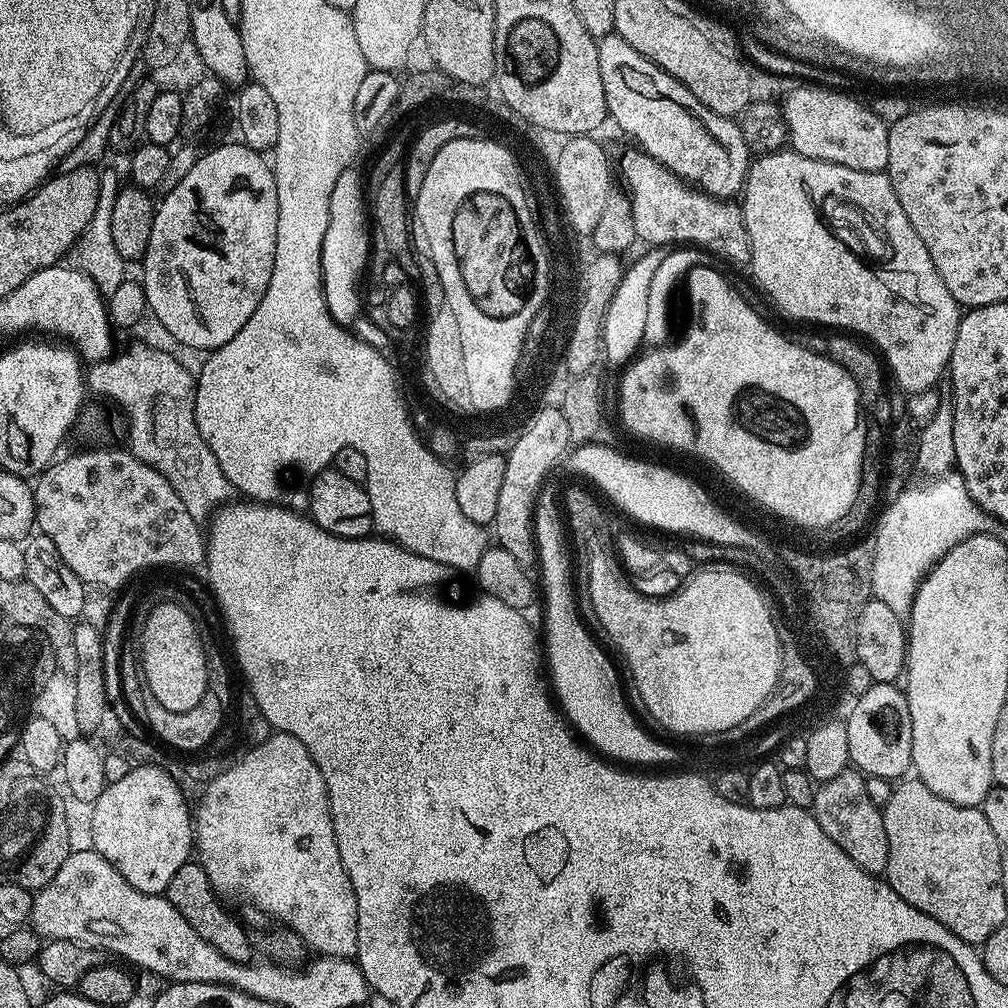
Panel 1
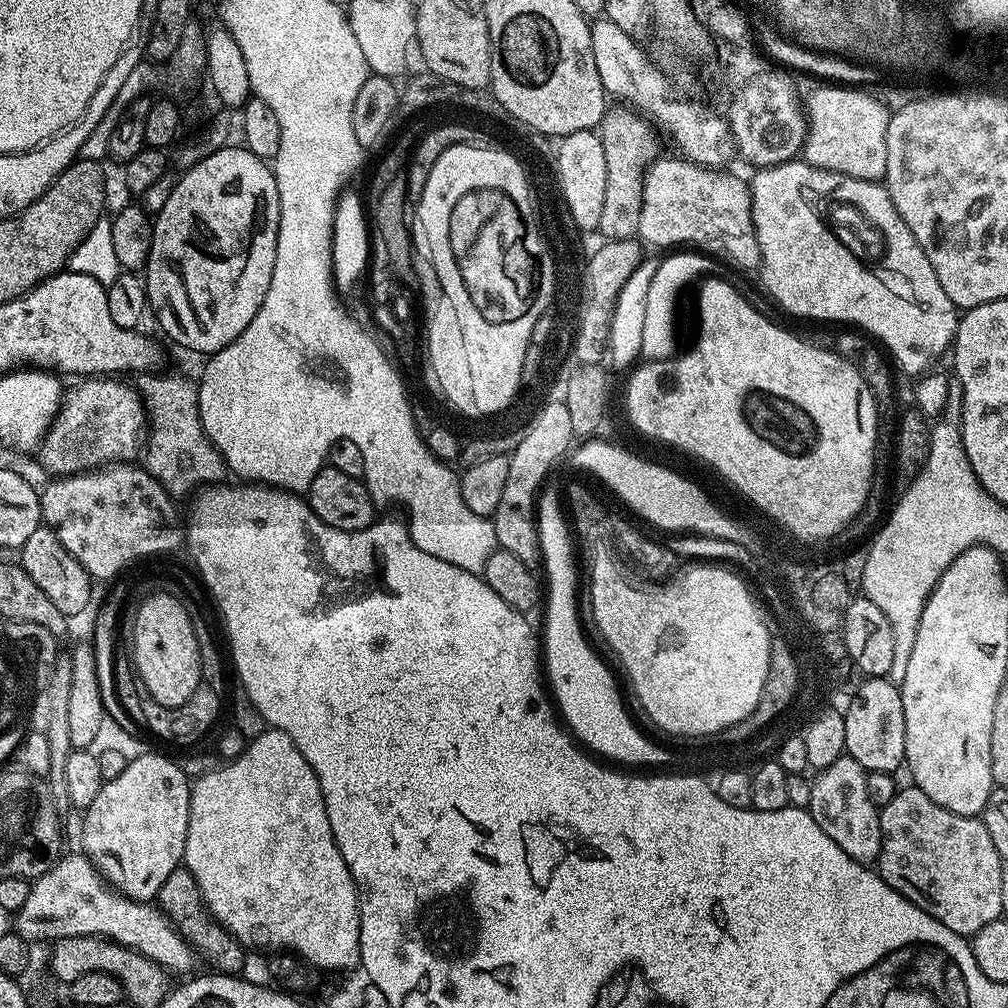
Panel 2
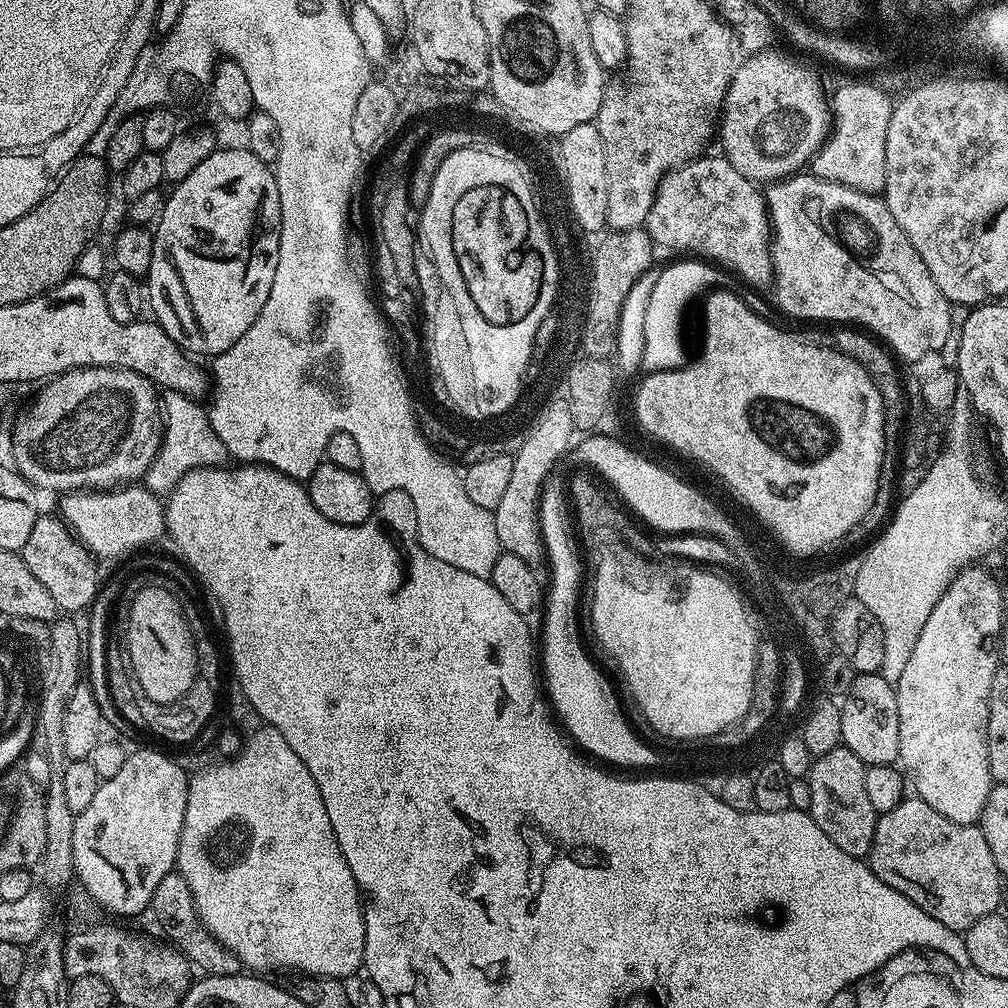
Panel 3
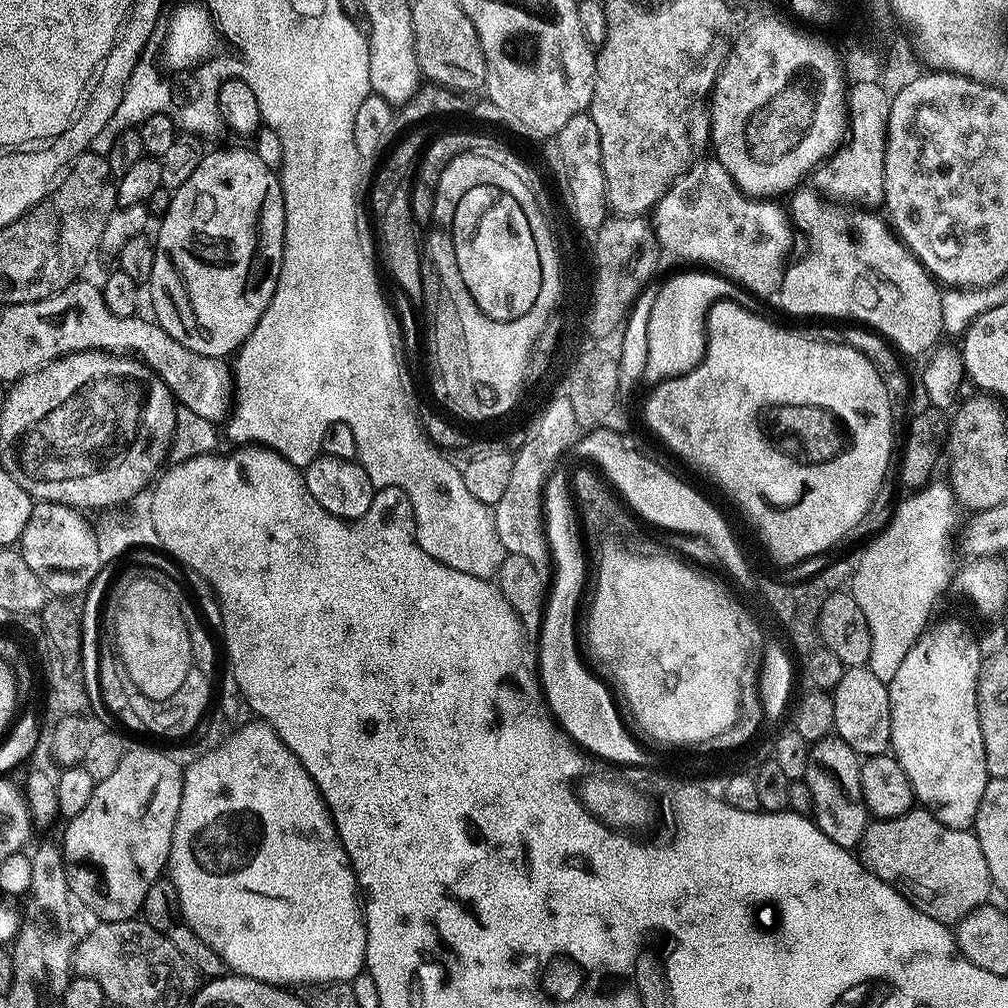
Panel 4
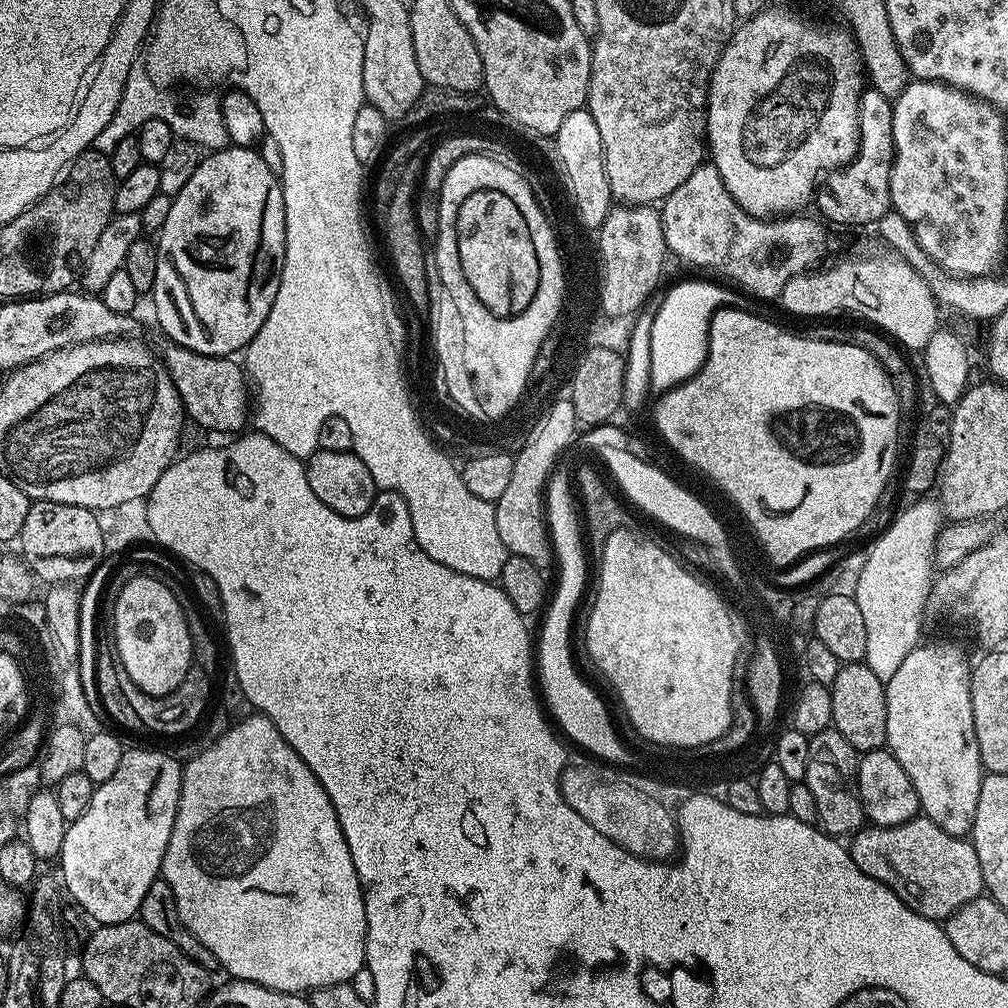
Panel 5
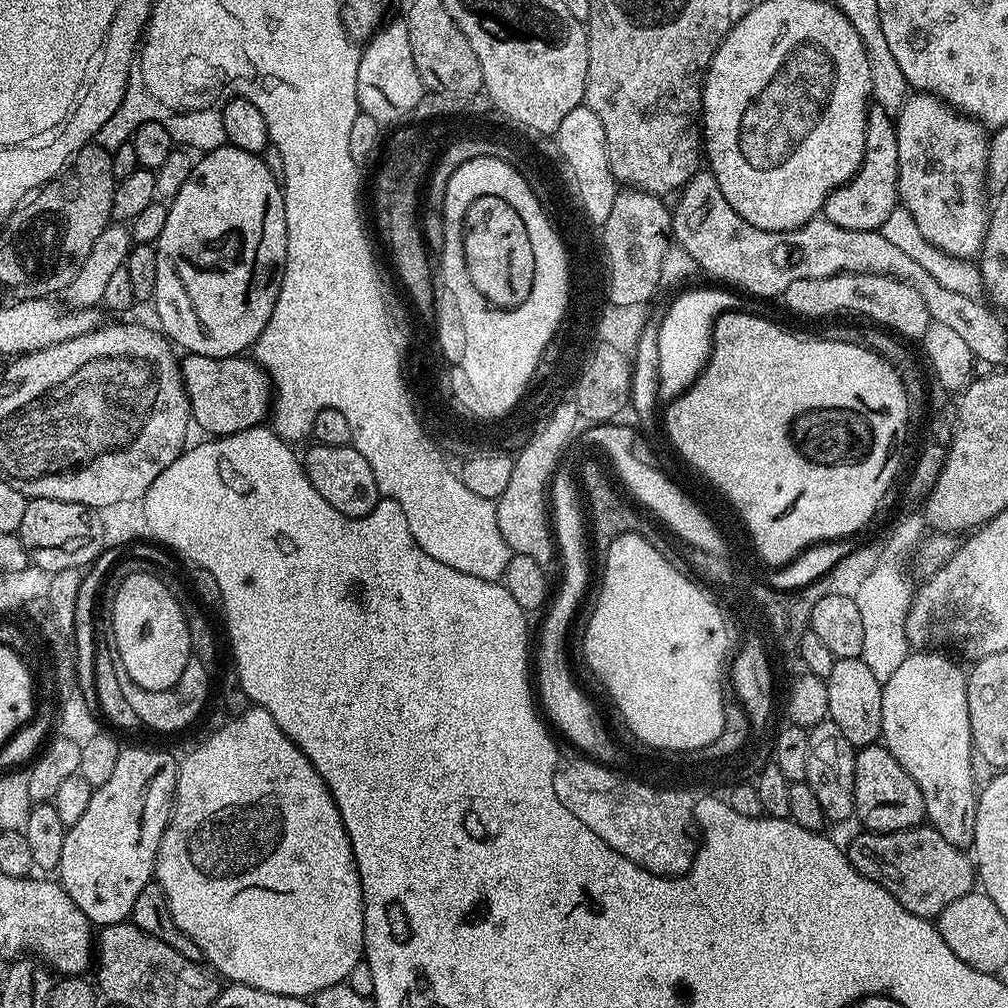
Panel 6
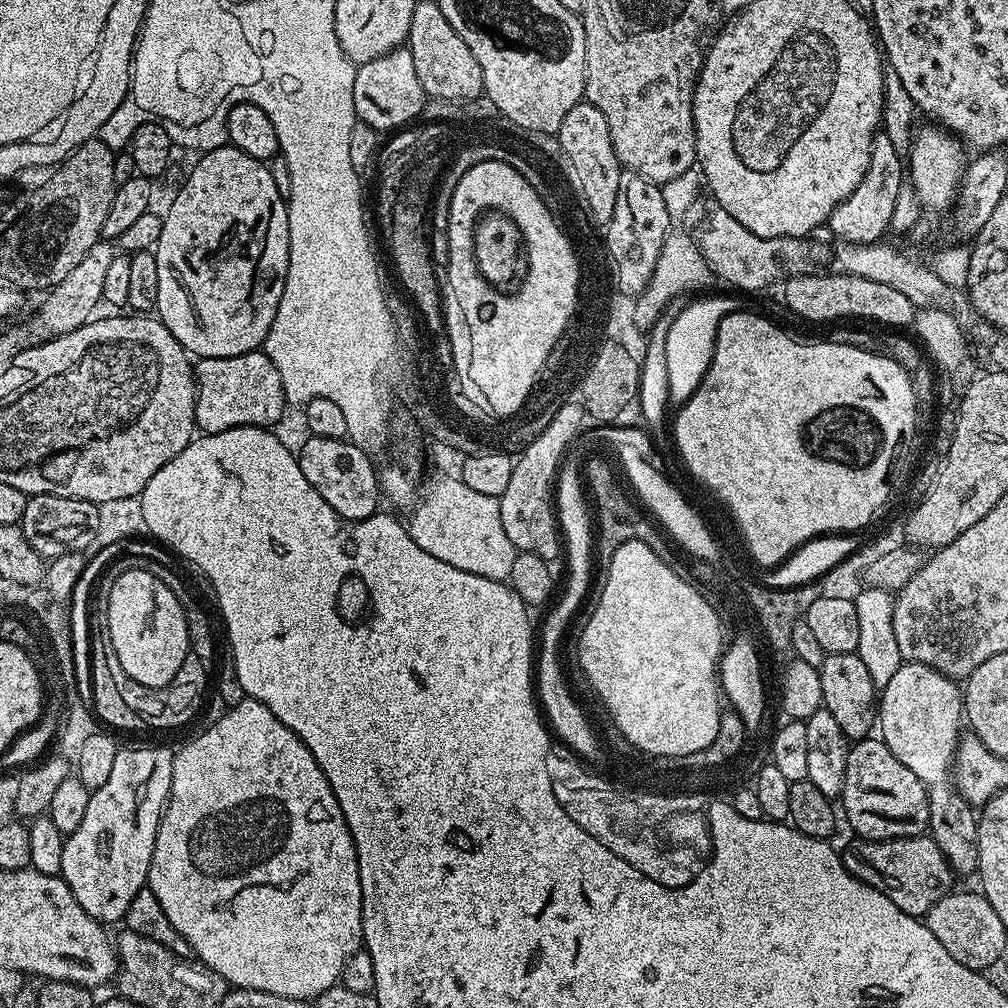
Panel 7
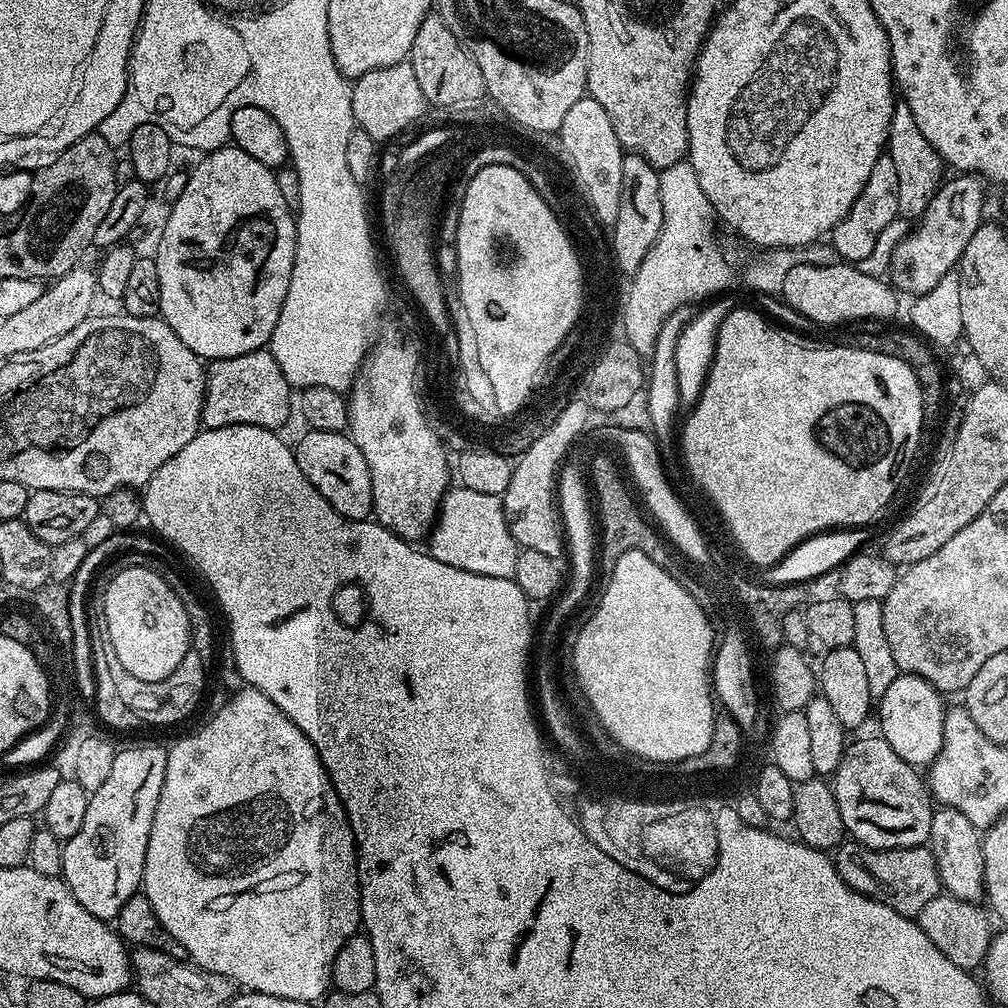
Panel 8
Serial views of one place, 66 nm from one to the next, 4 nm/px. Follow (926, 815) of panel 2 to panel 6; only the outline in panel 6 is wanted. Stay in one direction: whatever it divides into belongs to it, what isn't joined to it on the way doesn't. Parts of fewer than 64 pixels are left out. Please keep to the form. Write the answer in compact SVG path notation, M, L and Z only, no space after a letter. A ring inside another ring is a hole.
M917 826L898 830L897 832L869 832L861 831L861 836L853 838L846 844L848 860L856 867L858 874L870 878L870 882L878 882L895 900L910 914L923 916L925 918L935 918L946 910L952 902L958 902L966 893L973 891L978 877L974 867L974 860L967 851L955 848L938 830L931 826Z

